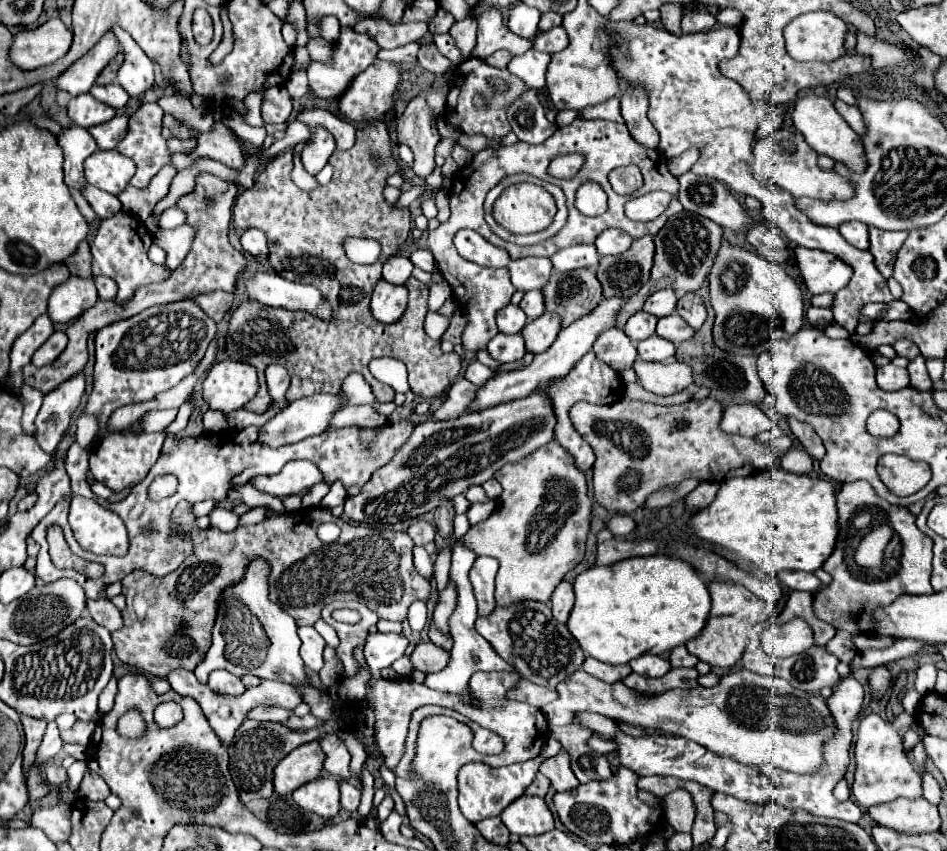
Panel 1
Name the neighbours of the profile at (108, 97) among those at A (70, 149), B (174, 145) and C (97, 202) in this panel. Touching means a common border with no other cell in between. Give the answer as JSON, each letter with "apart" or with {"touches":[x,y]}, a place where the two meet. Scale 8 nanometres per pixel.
{"A":"apart","B":"apart","C":"apart"}

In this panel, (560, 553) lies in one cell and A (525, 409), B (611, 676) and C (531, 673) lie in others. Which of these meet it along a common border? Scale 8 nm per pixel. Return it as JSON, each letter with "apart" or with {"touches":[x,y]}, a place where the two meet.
{"A":{"touches":[521,459]},"B":"apart","C":{"touches":[522,601]}}

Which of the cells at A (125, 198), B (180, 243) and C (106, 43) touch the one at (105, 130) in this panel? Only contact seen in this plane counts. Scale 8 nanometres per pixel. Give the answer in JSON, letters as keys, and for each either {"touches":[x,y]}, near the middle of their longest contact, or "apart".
{"A":"apart","B":"apart","C":"apart"}

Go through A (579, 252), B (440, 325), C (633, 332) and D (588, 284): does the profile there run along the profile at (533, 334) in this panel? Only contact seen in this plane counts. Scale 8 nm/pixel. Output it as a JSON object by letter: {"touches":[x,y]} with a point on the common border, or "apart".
{"A":"apart","B":"apart","C":"apart","D":{"touches":[557,314]}}

